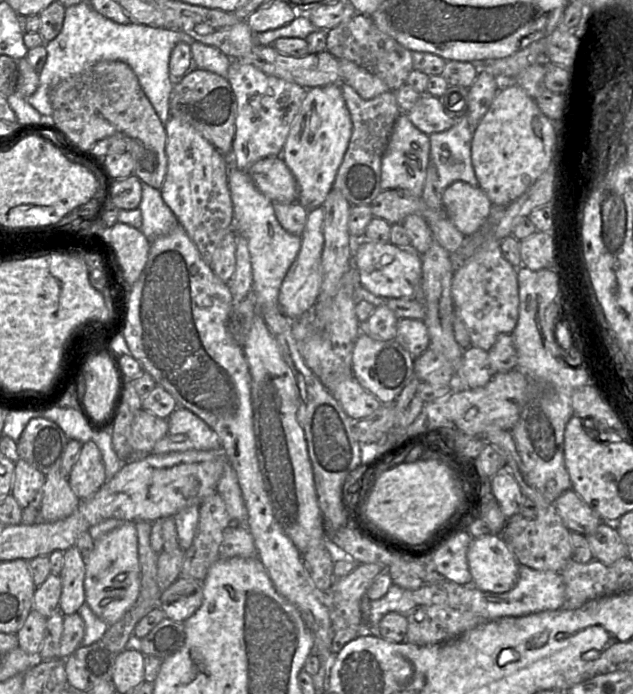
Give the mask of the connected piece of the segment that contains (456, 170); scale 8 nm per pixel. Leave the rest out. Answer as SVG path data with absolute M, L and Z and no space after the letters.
M466 114L448 130L429 135L430 162L437 169L442 191L456 181L478 187L471 161L473 128Z

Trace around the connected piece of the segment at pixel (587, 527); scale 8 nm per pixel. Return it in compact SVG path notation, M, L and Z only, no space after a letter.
M572 489L564 491L554 506L565 526L584 536L593 532L604 520Z

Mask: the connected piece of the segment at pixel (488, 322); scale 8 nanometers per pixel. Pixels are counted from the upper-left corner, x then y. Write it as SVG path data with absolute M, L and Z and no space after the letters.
M497 239L486 240L475 253L456 268L451 293L455 314L464 323L471 345L488 352L501 333L511 334L519 314L517 268L502 255Z

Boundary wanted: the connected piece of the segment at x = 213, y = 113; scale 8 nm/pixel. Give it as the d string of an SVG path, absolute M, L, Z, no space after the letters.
M192 68L173 86L169 115L194 127L222 156L227 156L232 149L236 113L236 99L230 84L218 74Z

